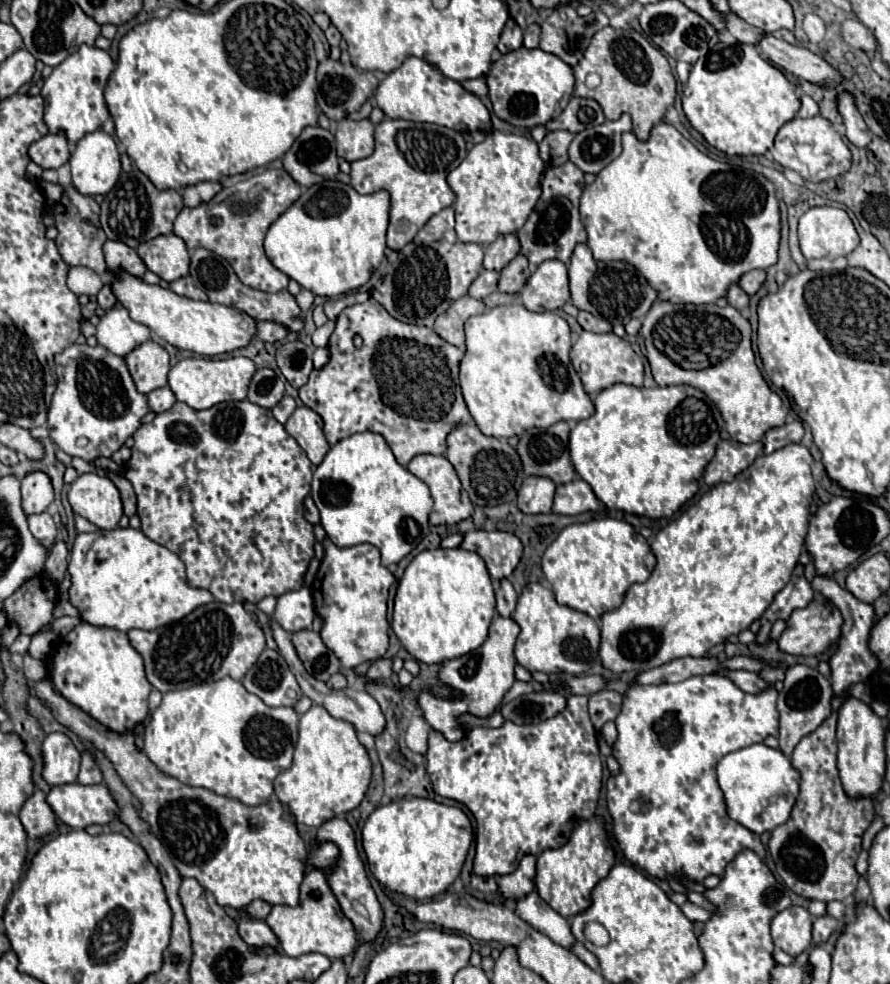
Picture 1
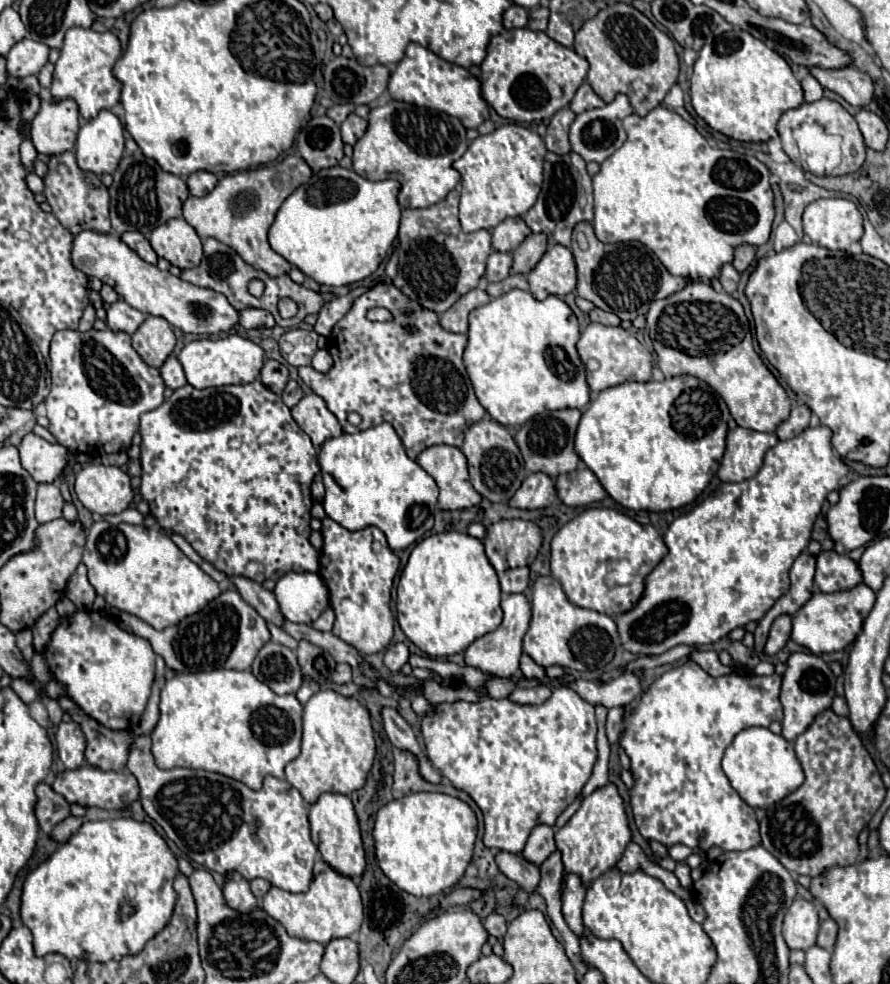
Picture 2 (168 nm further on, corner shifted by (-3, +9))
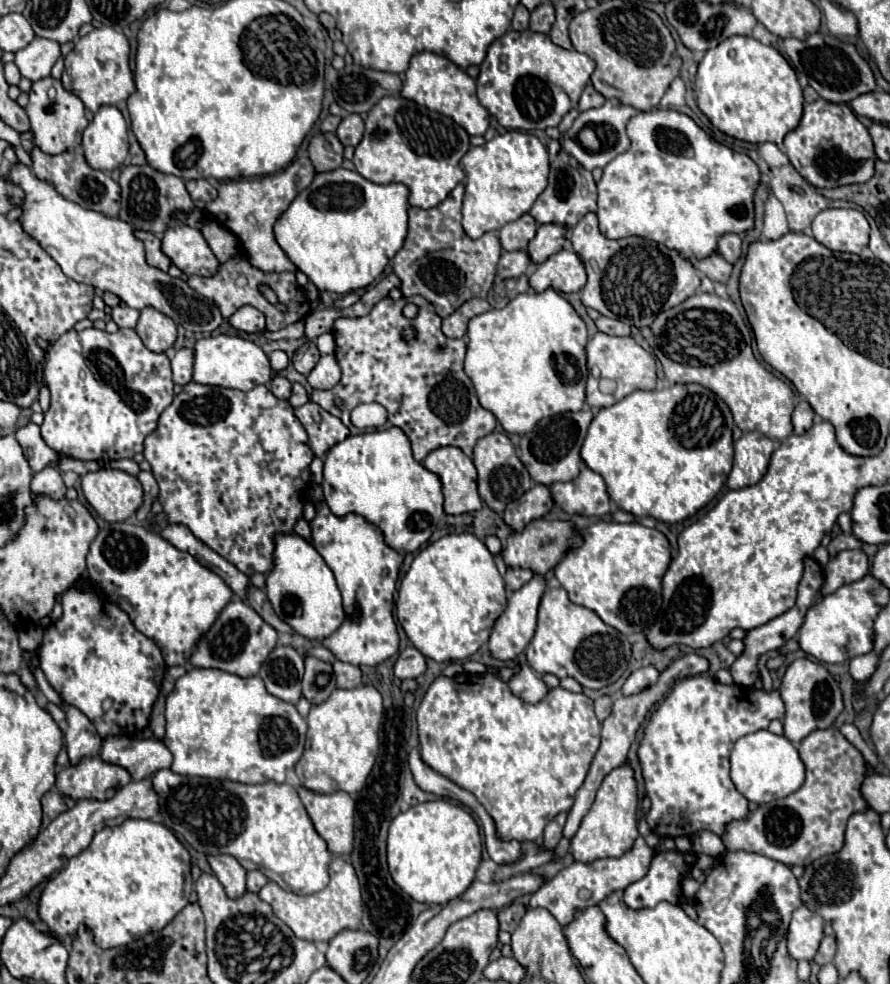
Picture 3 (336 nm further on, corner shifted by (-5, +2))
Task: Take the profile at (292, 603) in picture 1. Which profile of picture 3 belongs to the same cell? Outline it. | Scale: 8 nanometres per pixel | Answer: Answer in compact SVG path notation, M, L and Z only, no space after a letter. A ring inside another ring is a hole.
M276 535L274 569L266 575L266 595L276 615L306 639L324 639L346 619L336 579L318 551L302 537Z

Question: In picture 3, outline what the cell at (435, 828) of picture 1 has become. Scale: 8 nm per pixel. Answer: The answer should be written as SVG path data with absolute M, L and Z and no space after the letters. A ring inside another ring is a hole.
M436 799L398 813L388 829L388 871L394 883L412 899L432 905L460 897L480 863L482 841L476 821L460 805Z

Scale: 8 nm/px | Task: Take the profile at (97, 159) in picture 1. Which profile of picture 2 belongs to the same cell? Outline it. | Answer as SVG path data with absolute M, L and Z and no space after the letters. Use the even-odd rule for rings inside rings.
M110 110L88 120L76 140L76 160L82 170L112 174L124 154L124 126Z

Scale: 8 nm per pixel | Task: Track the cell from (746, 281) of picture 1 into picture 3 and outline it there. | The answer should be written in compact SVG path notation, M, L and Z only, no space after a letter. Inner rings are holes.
M722 235L720 243L718 243L718 253L728 261L728 263L736 263L742 255L742 241L738 235Z

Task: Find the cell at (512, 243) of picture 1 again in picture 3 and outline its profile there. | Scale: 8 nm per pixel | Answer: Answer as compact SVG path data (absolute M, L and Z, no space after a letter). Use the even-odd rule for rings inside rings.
M526 213L520 219L506 223L498 237L500 237L500 245L504 251L524 251L530 243L530 239L536 235L536 221Z

